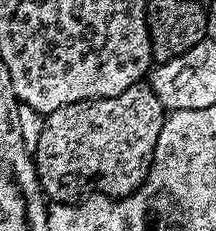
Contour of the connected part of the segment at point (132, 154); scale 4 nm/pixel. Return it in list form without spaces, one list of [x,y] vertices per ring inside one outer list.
[[[138,82],[132,84],[127,90],[123,90],[114,96],[104,96],[103,98],[95,98],[94,100],[80,100],[74,104],[65,102],[59,110],[48,113],[44,117],[43,127],[41,130],[41,138],[35,146],[35,161],[37,166],[38,178],[41,180],[41,190],[50,201],[65,202],[76,192],[85,192],[81,194],[100,194],[110,198],[120,198],[131,195],[141,183],[149,176],[149,167],[153,164],[153,156],[157,152],[157,143],[159,142],[161,131],[165,125],[165,117],[167,109],[165,103],[157,96],[152,87],[148,83]]]

